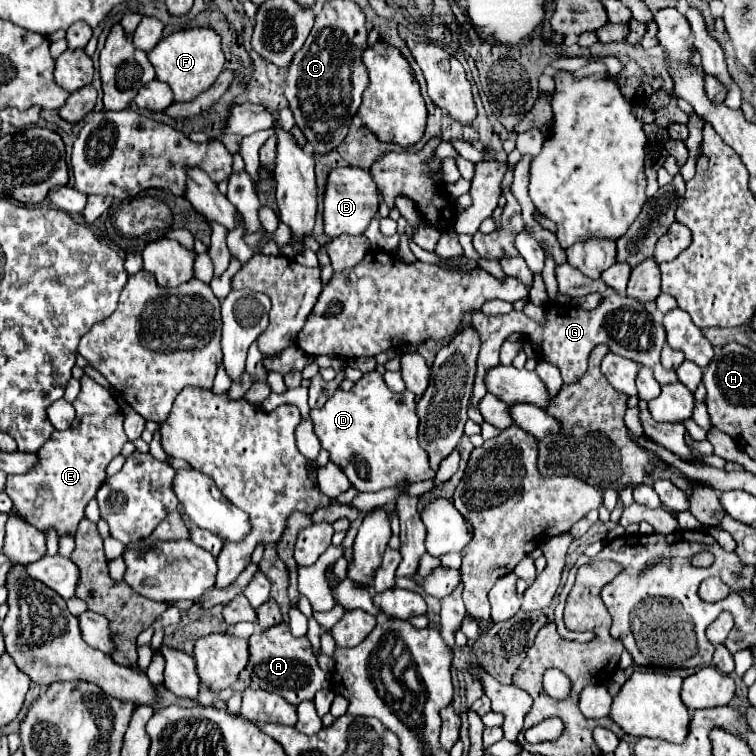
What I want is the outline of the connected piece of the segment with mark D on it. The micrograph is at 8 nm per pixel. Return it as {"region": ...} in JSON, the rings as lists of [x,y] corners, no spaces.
{"region":[[[374,371],[362,375],[348,393],[338,389],[322,409],[312,409],[310,417],[322,449],[328,449],[330,461],[346,471],[352,487],[358,491],[382,491],[402,483],[428,481],[436,475],[418,443],[414,405],[416,401],[410,391],[392,393],[382,375]]]}

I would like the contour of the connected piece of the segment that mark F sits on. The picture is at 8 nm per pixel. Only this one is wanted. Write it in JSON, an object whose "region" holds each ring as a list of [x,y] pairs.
{"region":[[[208,27],[186,29],[168,35],[148,53],[148,59],[156,69],[156,79],[170,85],[176,101],[192,101],[200,93],[208,91],[224,69],[224,53],[220,47],[220,37]]]}

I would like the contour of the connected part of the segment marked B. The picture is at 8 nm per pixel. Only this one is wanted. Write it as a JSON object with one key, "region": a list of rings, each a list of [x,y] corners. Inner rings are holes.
{"region":[[[338,167],[330,173],[324,193],[324,233],[334,239],[338,235],[362,235],[376,217],[380,205],[380,189],[372,175],[360,167]]]}

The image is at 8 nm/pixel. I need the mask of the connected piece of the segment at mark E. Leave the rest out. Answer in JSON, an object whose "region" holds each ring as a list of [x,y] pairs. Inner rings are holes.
{"region":[[[88,375],[82,377],[80,381],[82,389],[80,395],[74,401],[74,409],[76,409],[76,419],[74,425],[66,431],[54,431],[52,437],[44,443],[44,447],[38,451],[38,465],[24,473],[24,475],[8,475],[6,481],[6,493],[8,497],[14,501],[14,509],[34,527],[38,527],[40,531],[46,531],[48,527],[54,527],[58,531],[58,535],[72,535],[80,523],[80,519],[84,517],[84,507],[88,505],[88,501],[96,495],[98,487],[102,485],[104,477],[106,477],[106,467],[108,463],[120,455],[122,445],[128,441],[124,429],[122,429],[122,421],[124,415],[118,407],[118,403],[114,401],[114,397],[100,387],[94,379],[90,379]]]}

